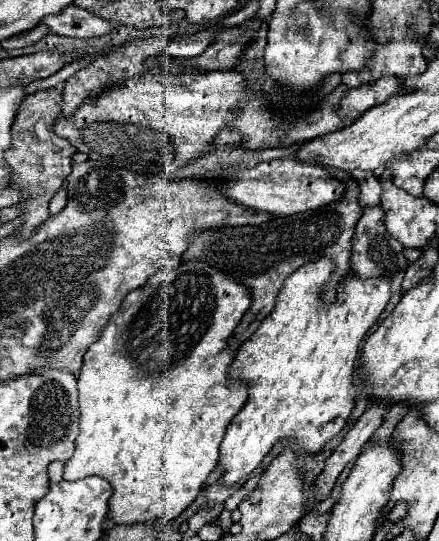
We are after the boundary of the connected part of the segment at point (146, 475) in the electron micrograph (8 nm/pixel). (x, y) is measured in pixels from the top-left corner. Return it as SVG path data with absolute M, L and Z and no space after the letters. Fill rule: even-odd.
M181 263L181 267L173 269L173 271L161 269L159 273L149 277L147 285L131 291L125 297L121 309L115 313L115 317L111 317L111 321L107 323L107 329L103 329L99 341L95 341L89 347L89 351L85 353L83 367L81 367L79 377L77 377L79 435L77 435L77 441L75 441L75 453L65 463L63 479L65 481L77 481L77 479L85 479L89 475L99 475L99 477L107 479L113 487L107 517L113 523L135 525L135 523L149 523L149 521L155 521L155 519L167 519L167 521L175 519L179 513L183 513L195 501L195 497L199 495L205 479L215 469L217 459L219 459L219 445L225 437L225 431L227 431L231 419L239 413L239 409L247 401L247 387L241 385L241 383L233 383L227 377L227 369L229 369L229 365L235 357L235 353L231 353L227 349L227 341L229 341L235 325L239 323L239 317L243 317L243 313L247 311L247 301L251 301L251 299L247 297L247 293L243 293L243 289L239 289L231 281L231 277L223 277L223 273L219 273L217 269L211 269L209 265Z

